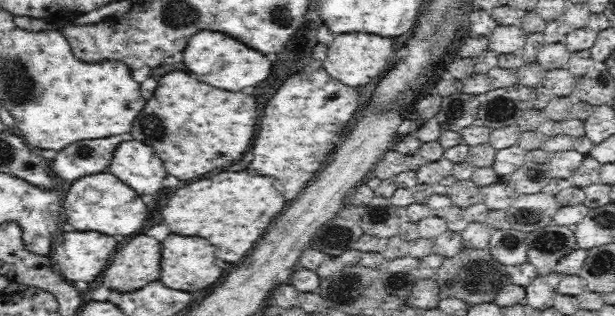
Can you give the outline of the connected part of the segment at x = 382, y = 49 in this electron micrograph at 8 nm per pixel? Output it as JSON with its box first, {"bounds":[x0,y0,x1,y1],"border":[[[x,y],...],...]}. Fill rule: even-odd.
{"bounds":[324,32,392,86],"border":[[[350,32],[336,36],[334,42],[328,46],[328,58],[324,62],[324,68],[330,76],[340,80],[346,86],[364,86],[372,78],[380,76],[382,70],[388,66],[388,58],[392,54],[392,40],[382,38],[376,34],[364,34],[364,32]]]}

